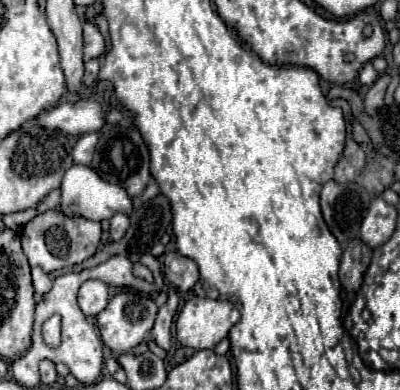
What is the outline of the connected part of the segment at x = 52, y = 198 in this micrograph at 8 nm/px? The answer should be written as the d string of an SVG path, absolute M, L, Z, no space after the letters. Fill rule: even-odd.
M59 188L49 193L38 205L37 215L46 212L48 209L55 209L60 203L61 191Z

